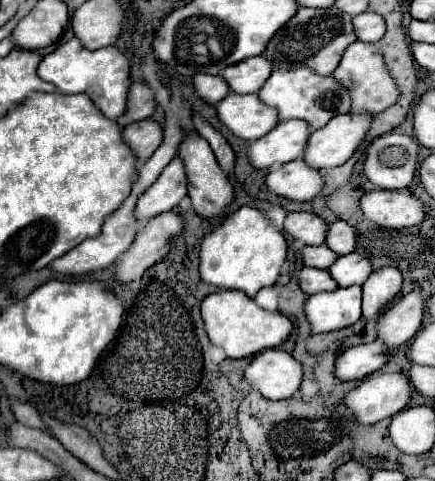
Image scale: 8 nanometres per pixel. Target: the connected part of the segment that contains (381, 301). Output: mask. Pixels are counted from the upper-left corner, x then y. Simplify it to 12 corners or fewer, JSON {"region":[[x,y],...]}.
{"region":[[397,268],[375,270],[363,284],[363,318],[377,318],[401,292]]}

